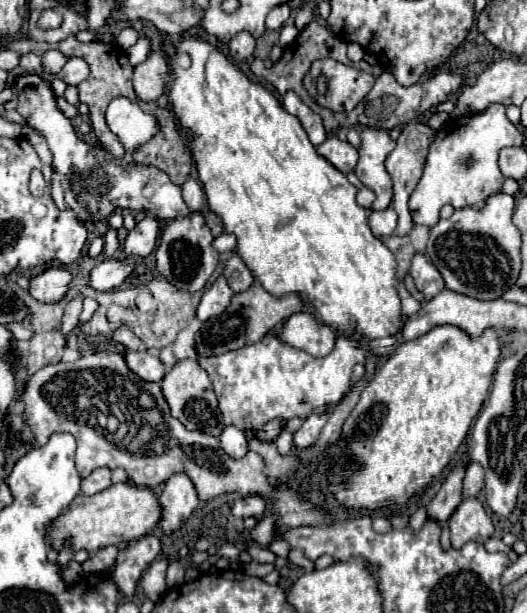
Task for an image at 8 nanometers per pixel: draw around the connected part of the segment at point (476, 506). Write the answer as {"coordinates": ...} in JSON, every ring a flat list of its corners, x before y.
{"coordinates":[[469,498,461,502,455,514,449,520,451,544,459,550,465,542,487,542,493,536,493,522,487,516,483,504,477,498]]}

